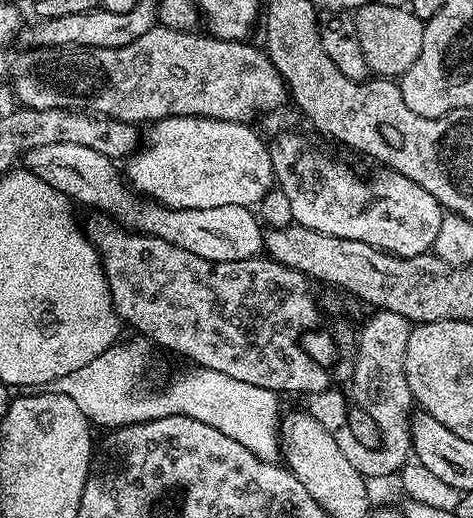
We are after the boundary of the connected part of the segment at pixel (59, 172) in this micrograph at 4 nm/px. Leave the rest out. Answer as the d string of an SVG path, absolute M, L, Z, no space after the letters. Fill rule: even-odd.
M57 142L56 144L50 144L49 146L37 146L33 150L29 150L25 154L25 161L27 160L26 167L37 173L45 182L49 182L55 187L57 191L61 194L65 194L68 200L74 202L76 205L79 204L92 204L92 209L98 210L104 216L110 216L112 220L118 220L124 228L138 232L140 235L159 237L163 241L173 242L175 246L181 247L183 250L189 250L191 254L197 254L198 257L208 258L210 261L247 261L253 260L260 257L264 253L264 229L258 220L258 217L252 212L251 208L245 208L243 206L215 206L206 207L205 210L193 210L192 208L167 208L163 205L159 205L154 202L148 202L140 193L136 192L134 188L131 187L130 183L125 179L124 173L121 171L112 157L106 156L105 154L97 154L97 150L89 150L89 146L73 146L73 142Z

